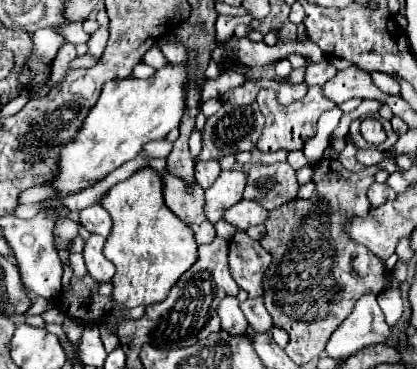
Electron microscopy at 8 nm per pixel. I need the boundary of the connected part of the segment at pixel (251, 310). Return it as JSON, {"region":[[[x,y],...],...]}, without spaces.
{"region":[[[248,298],[246,302],[240,304],[250,328],[254,332],[268,332],[272,328],[272,318],[268,314],[268,310],[264,308],[264,298]]]}

